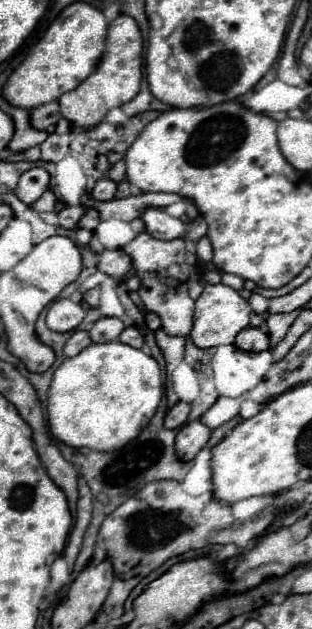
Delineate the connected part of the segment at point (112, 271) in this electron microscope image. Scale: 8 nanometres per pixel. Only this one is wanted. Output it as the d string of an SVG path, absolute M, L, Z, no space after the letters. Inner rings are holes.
M105 250L99 254L97 270L115 280L121 280L131 270L131 260L121 250Z

